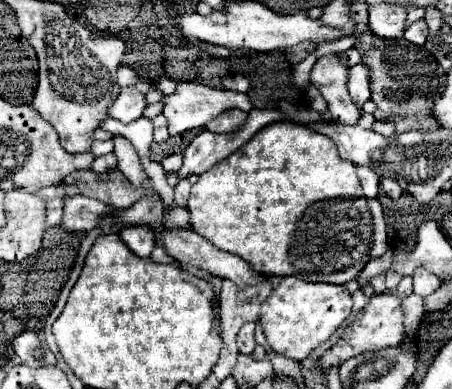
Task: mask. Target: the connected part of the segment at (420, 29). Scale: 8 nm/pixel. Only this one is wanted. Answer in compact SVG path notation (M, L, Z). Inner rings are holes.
M424 19L414 21L414 23L408 25L406 31L404 31L404 39L410 41L410 43L414 43L414 45L424 45L426 35L428 35L428 25L426 25Z

